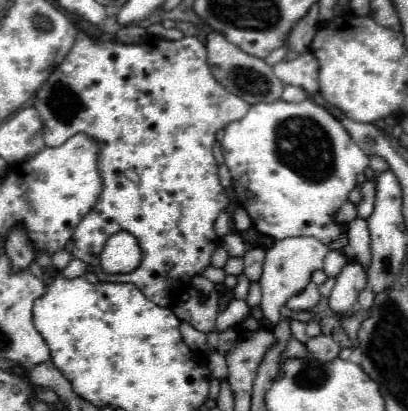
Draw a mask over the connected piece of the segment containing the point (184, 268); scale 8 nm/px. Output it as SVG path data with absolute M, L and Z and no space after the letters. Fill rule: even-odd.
M77 30L71 52L63 58L51 76L35 94L33 108L43 120L45 146L59 146L75 134L87 134L99 146L99 174L103 192L93 210L77 224L73 234L73 256L87 262L103 282L131 282L151 302L167 308L171 304L171 282L193 278L209 266L211 254L221 242L213 230L215 218L225 210L227 196L217 178L213 158L215 134L231 122L241 120L249 104L239 96L223 90L213 78L207 62L207 48L195 36L183 40L151 38L139 44L93 42L83 30ZM115 232L131 232L143 252L143 260L131 274L111 278L99 268L99 254L107 238Z

